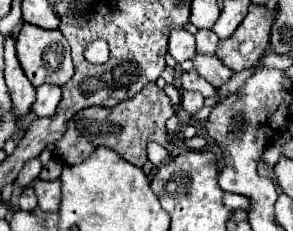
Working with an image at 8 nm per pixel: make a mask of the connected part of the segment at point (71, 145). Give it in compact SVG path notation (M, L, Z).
M146 85L136 97L126 99L122 103L118 103L112 109L106 107L88 107L80 113L76 113L70 121L68 121L68 131L64 133L64 137L56 143L56 157L64 163L64 165L78 165L84 159L88 159L98 147L110 147L118 153L122 153L122 157L130 163L134 163L136 167L142 167L148 161L148 153L146 153L146 145L150 141L156 141L160 145L168 145L168 129L166 129L166 121L174 115L174 109L170 105L168 95L156 85Z

